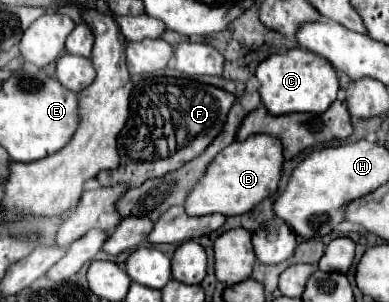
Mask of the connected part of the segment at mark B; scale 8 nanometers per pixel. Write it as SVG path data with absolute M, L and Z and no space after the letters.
M251 135L245 141L233 141L209 163L205 175L189 191L183 209L187 215L221 213L225 217L231 217L247 213L259 201L277 191L281 165L281 143L277 143L277 139L273 139L271 135Z

